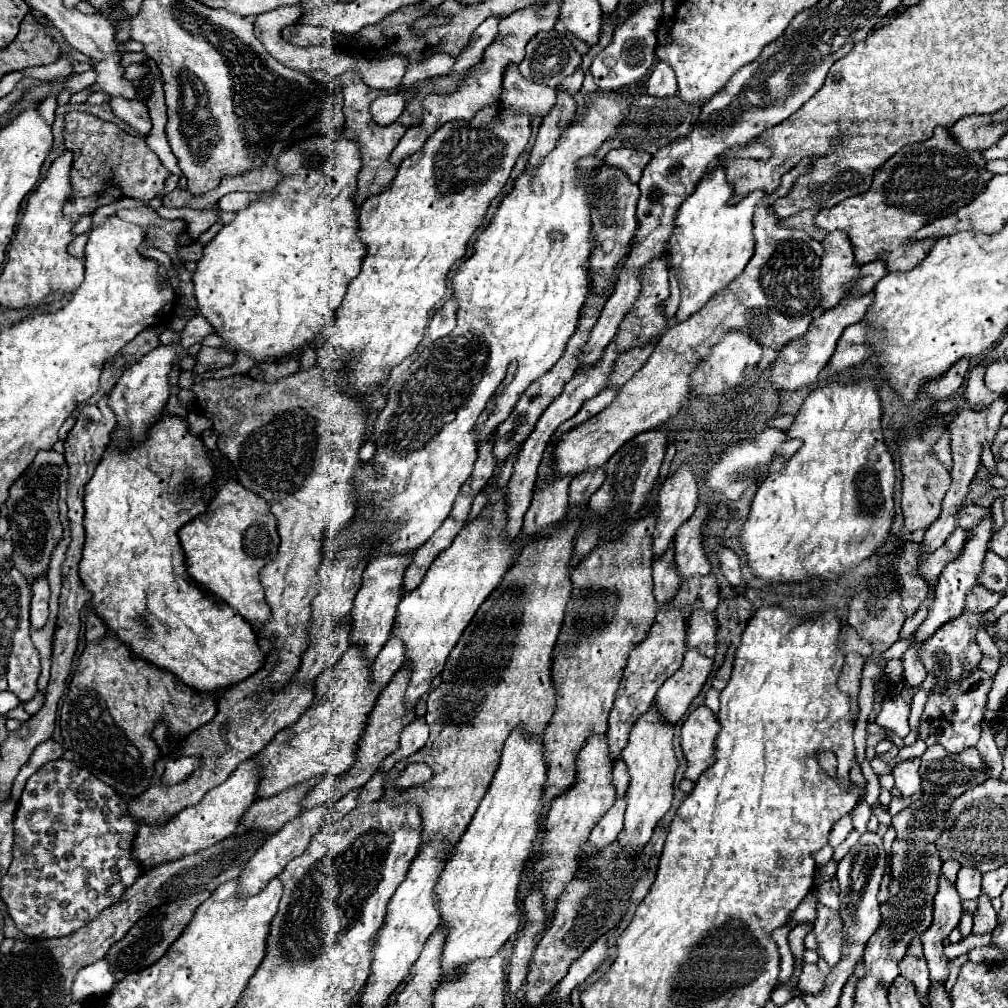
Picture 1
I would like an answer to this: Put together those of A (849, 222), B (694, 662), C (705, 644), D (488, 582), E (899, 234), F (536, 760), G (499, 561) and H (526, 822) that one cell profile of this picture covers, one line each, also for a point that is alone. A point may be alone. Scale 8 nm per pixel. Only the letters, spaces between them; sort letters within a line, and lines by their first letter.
A E
B
C
D G
F H

